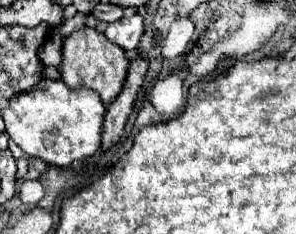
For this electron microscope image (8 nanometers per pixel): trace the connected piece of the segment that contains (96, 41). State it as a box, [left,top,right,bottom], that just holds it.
[58,28,128,104]

